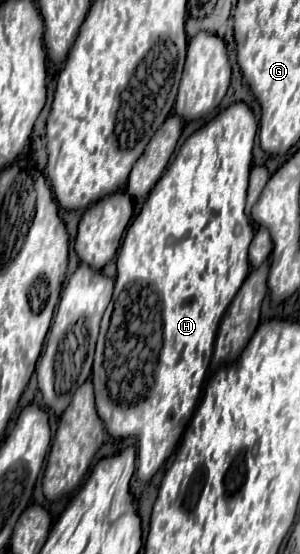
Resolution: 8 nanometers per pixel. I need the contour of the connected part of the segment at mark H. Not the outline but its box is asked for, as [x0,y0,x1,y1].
[91,102,255,482]

